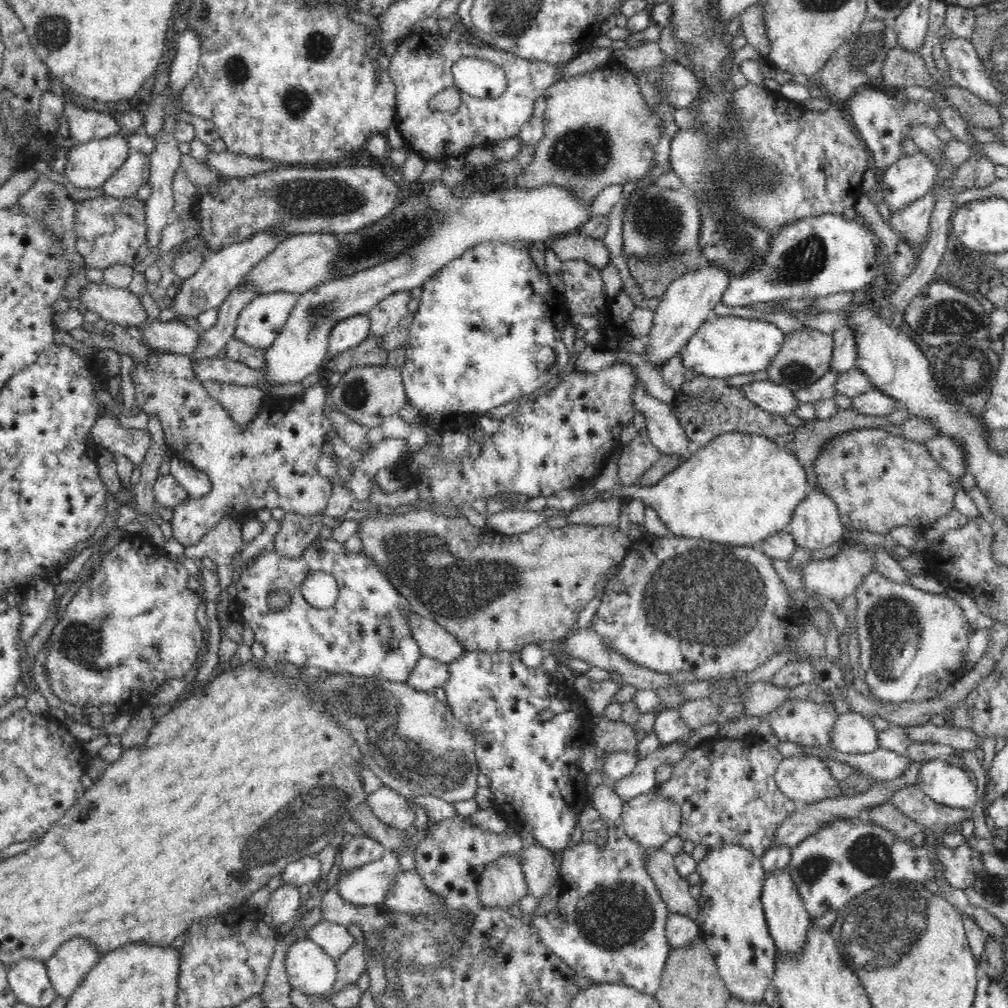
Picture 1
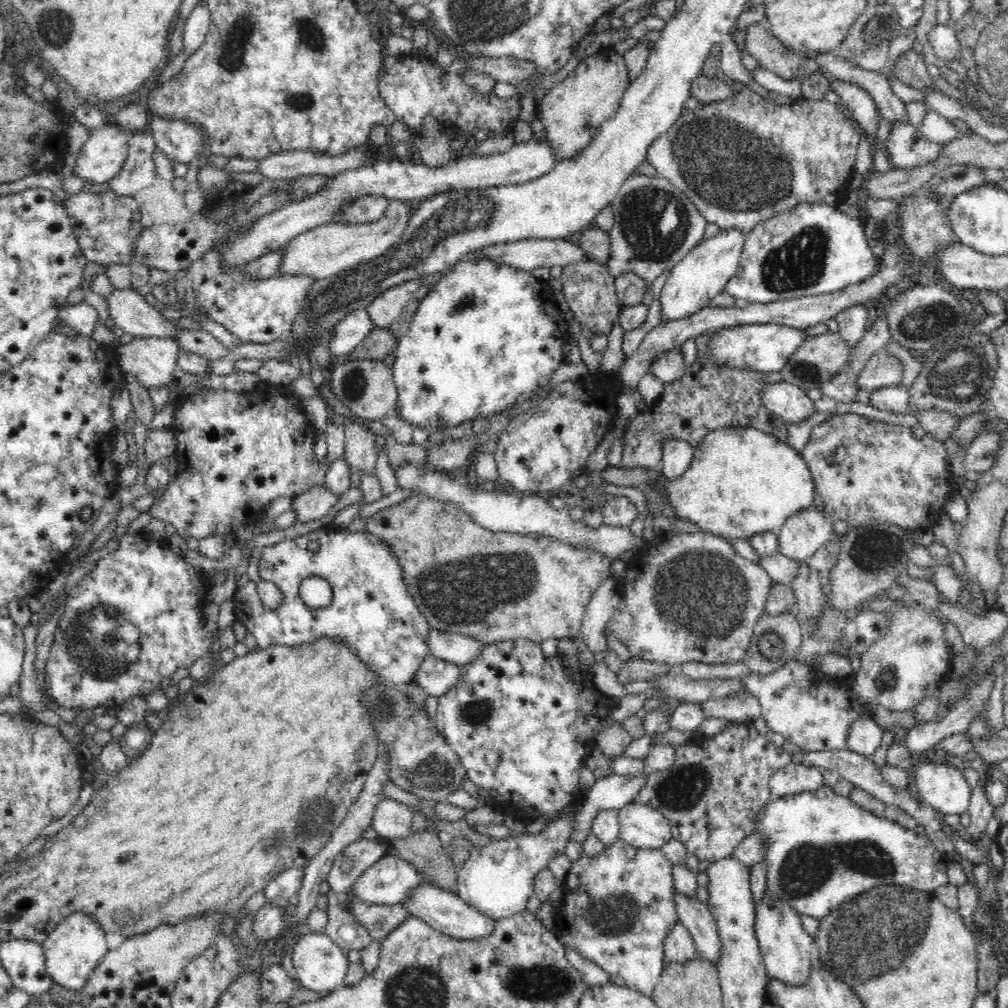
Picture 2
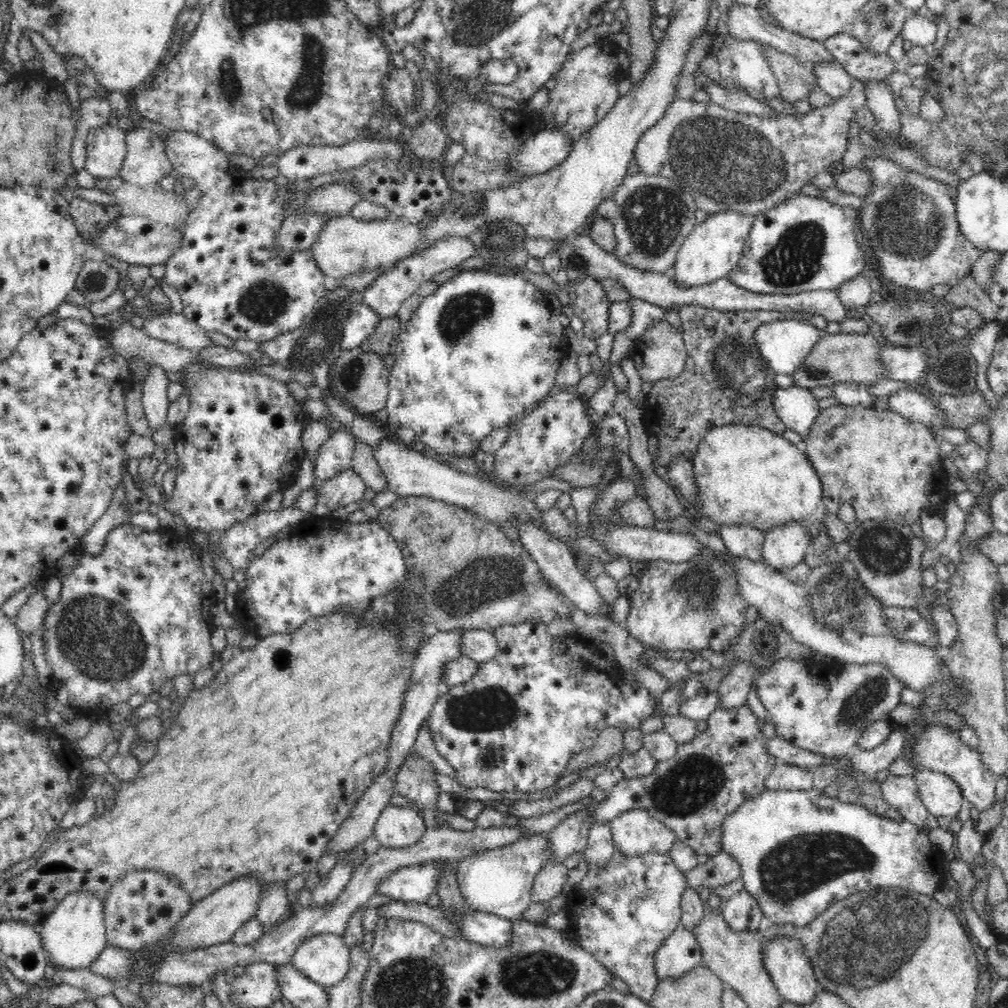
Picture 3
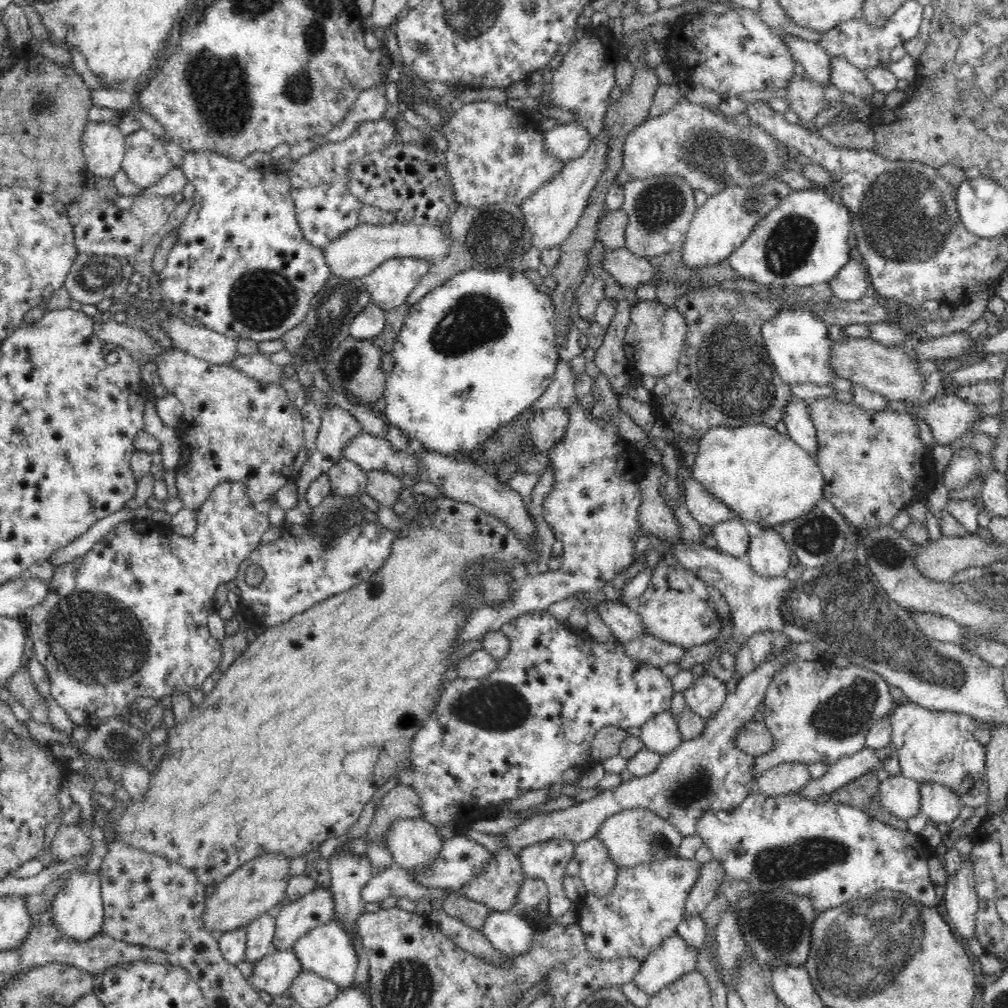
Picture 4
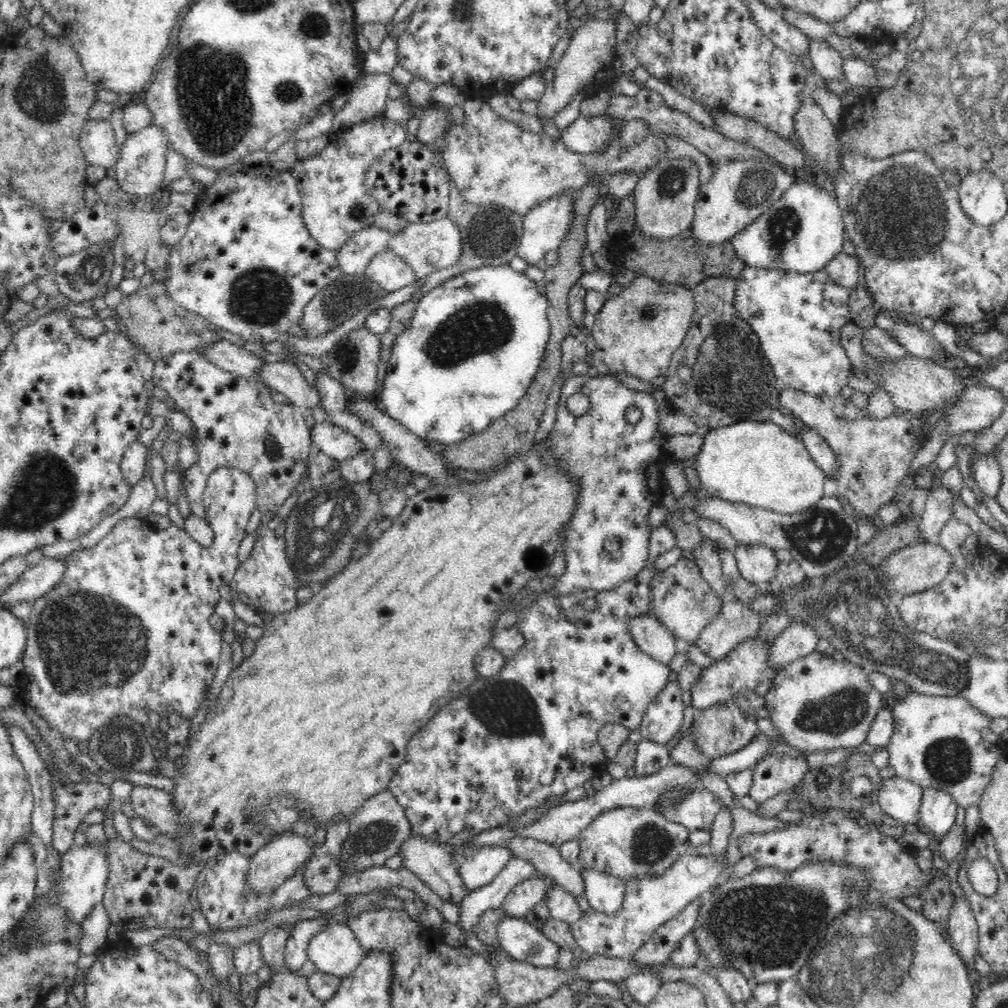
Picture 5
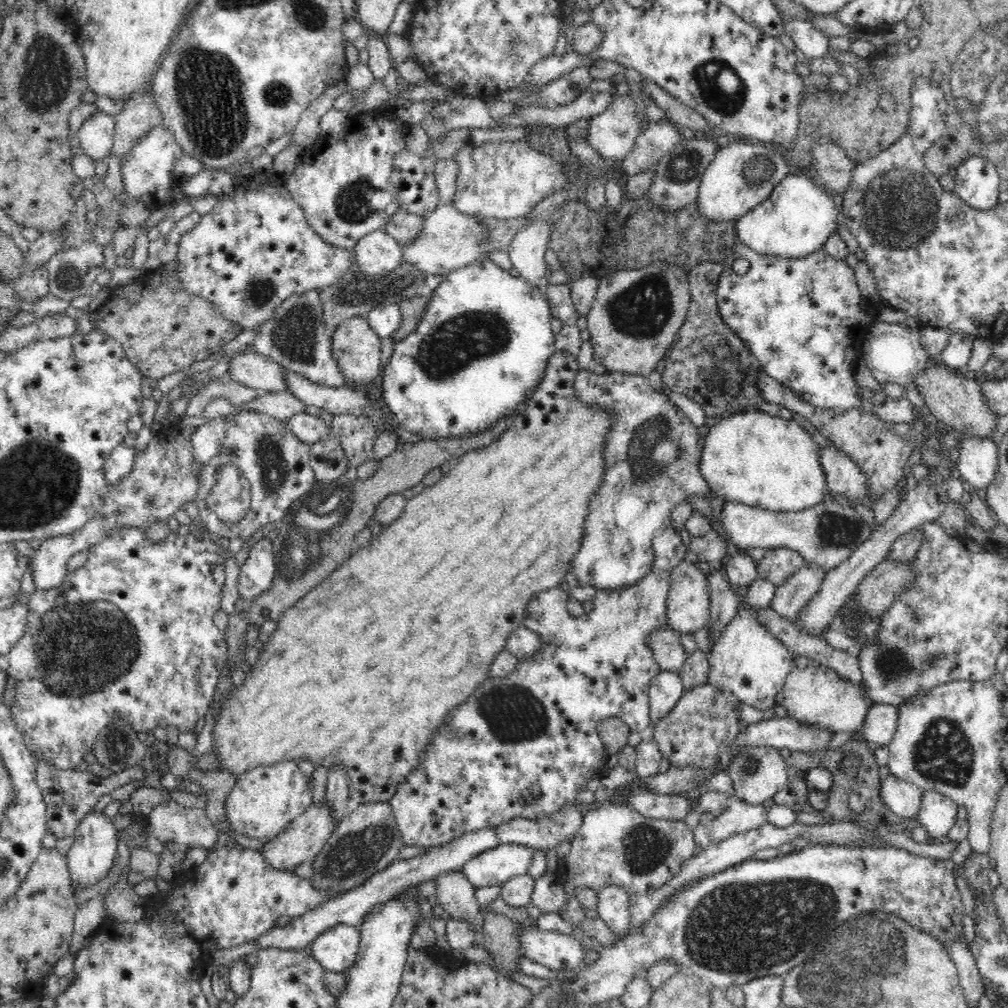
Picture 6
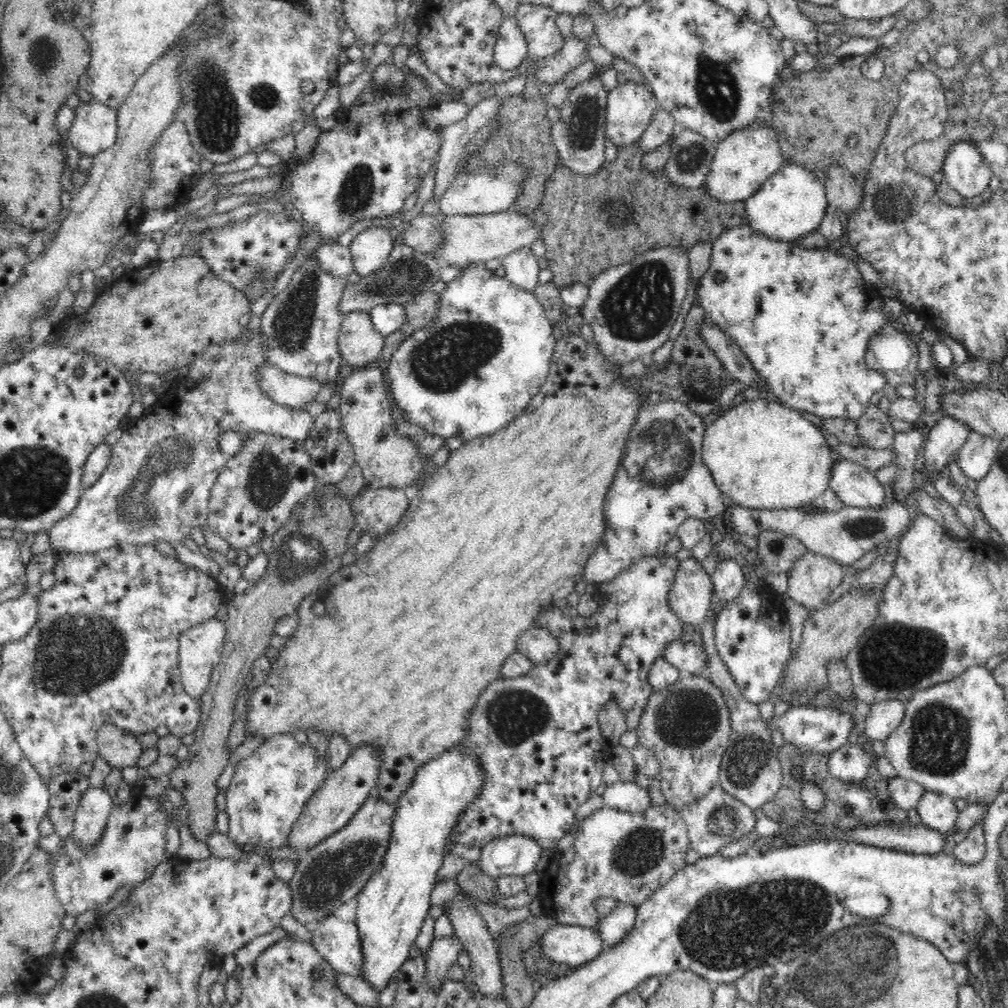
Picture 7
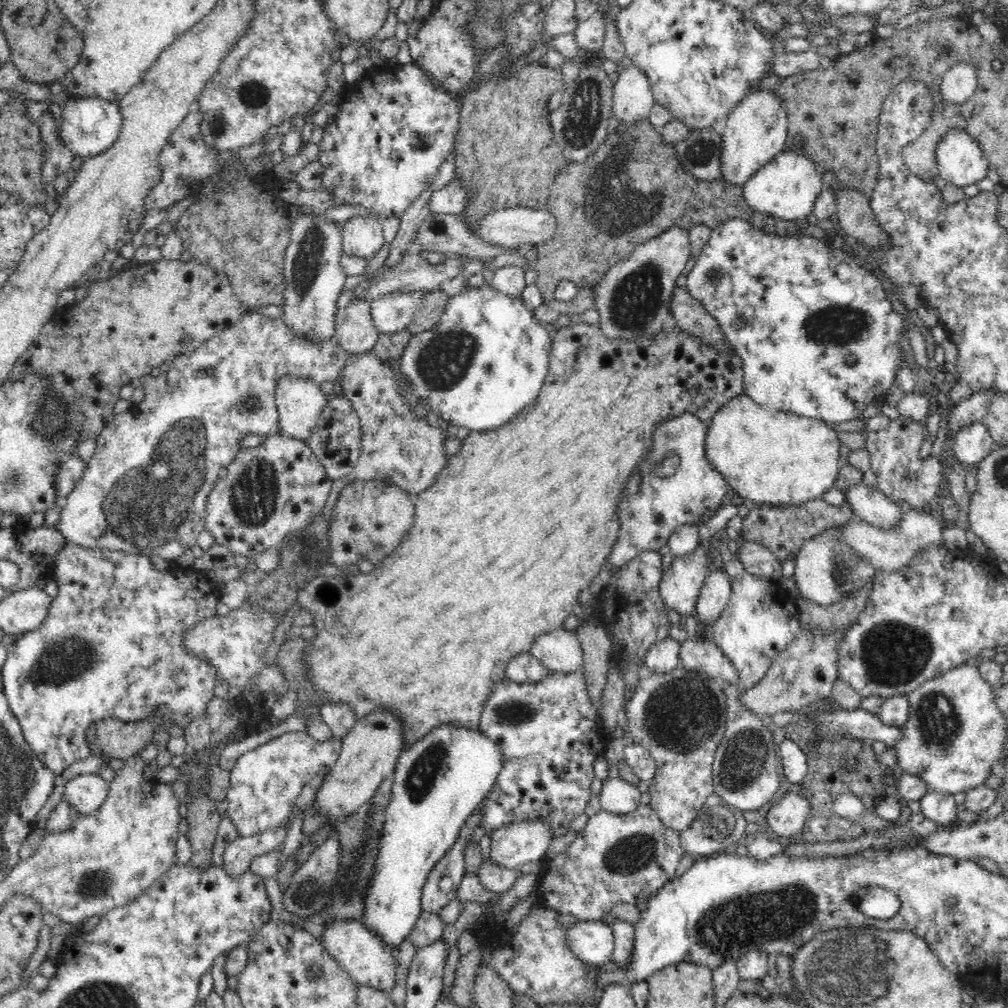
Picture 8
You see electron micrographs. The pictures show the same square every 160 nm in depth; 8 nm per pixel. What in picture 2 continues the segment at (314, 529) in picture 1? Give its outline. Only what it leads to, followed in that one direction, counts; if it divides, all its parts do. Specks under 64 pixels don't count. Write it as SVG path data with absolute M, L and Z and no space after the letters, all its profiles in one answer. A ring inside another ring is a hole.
M316 485L292 502L291 508L296 512L296 522L308 522L326 516L340 500L341 496L329 491L325 485Z

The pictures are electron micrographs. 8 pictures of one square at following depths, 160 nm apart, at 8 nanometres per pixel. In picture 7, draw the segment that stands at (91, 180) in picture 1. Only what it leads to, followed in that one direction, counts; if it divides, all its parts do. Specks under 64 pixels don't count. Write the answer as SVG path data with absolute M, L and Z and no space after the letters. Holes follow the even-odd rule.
M96 100L80 101L73 108L74 122L70 128L70 144L82 155L98 156L118 139L117 110Z

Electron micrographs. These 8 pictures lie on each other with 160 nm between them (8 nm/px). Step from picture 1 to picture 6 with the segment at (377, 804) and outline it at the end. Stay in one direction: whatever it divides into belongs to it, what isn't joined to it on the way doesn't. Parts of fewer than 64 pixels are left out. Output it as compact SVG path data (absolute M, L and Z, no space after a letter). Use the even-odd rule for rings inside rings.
M462 870L443 873L434 882L437 903L450 914L451 918L469 922L475 928L475 932L480 934L480 940L473 946L482 947L482 924L486 914L480 911L480 903L475 895L477 888L466 879Z

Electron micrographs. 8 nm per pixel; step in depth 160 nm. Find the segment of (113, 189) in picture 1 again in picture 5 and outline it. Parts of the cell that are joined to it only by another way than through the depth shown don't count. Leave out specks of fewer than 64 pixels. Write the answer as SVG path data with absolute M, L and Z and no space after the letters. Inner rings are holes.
M151 125L129 135L120 151L116 170L116 181L126 193L138 196L151 196L161 189L165 175L165 165L170 148L167 133L158 126Z

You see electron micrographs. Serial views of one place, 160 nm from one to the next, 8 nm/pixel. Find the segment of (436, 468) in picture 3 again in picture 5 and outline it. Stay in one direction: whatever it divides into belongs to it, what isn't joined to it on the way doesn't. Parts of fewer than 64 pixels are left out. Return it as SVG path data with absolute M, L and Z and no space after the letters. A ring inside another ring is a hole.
M328 420L312 426L311 442L317 446L319 452L340 462L366 449L359 438Z

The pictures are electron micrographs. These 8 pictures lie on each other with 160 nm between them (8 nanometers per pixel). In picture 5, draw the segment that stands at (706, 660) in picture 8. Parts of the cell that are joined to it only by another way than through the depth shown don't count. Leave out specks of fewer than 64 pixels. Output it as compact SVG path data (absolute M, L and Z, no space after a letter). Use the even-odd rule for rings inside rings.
M652 615L632 618L629 632L640 650L653 660L669 666L675 658L679 641Z

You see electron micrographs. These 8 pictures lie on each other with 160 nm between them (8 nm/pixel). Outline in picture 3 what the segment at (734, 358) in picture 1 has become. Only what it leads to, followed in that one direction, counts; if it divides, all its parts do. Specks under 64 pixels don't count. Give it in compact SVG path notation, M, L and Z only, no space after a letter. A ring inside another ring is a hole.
M780 319L758 327L754 332L754 339L756 339L756 347L758 347L758 351L766 361L771 373L792 375L799 366L804 364L804 360L814 350L822 335L822 332L810 321Z

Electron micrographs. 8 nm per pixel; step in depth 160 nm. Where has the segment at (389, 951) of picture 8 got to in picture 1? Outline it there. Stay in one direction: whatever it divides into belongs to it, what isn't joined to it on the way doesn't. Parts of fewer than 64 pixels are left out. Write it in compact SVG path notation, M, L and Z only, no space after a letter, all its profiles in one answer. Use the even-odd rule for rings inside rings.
M310 937L298 939L286 952L286 975L292 989L306 996L331 994L337 978L337 962Z

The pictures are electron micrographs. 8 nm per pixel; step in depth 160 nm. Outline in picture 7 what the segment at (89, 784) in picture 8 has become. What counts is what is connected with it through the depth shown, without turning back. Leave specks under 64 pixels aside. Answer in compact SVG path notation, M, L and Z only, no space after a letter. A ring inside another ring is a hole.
M88 787L75 812L74 830L70 835L82 849L95 845L102 836L113 807L108 790Z

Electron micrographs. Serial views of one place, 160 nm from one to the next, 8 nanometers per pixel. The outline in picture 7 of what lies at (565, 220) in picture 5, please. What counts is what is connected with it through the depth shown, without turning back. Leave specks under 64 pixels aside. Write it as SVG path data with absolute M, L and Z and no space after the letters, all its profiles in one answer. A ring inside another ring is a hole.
M531 246L520 248L517 252L504 257L501 261L505 277L518 288L526 289L528 292L538 286L538 273L541 269L538 266L538 261L532 254Z

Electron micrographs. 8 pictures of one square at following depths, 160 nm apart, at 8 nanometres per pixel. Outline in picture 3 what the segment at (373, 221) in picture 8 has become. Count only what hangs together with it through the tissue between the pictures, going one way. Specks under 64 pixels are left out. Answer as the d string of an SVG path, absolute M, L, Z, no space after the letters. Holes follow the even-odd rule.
M450 235L438 239L431 247L424 249L424 252L401 259L396 266L388 268L386 272L380 273L371 285L364 291L362 302L372 307L380 318L393 317L397 314L402 303L412 296L416 289L423 284L432 280L436 274L445 270L452 269L460 265L463 261L471 257L476 257L476 246L470 242L469 238Z

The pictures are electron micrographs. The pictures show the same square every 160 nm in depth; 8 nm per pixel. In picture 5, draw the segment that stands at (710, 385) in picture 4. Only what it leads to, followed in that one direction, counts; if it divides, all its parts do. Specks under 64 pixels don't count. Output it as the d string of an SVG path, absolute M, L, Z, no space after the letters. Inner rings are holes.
M706 277L693 290L695 312L690 328L674 352L662 389L668 403L691 418L700 431L722 428L738 421L766 421L778 424L789 433L802 432L799 422L792 414L781 412L779 392L781 383L775 377L768 359L762 352L760 341L752 327L742 320L734 306L736 279L728 277Z

